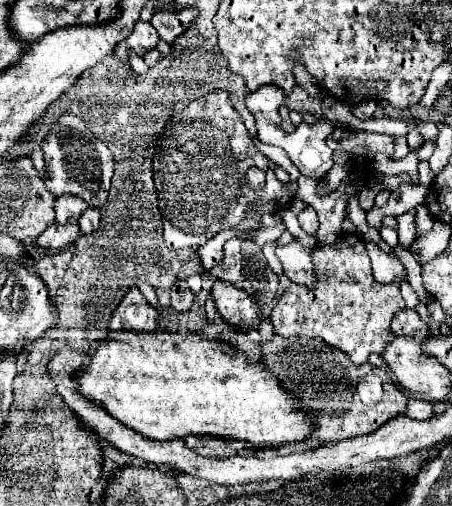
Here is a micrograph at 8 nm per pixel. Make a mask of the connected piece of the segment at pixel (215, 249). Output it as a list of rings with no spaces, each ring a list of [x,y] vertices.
[[[244,221],[234,227],[234,229],[228,229],[228,231],[220,231],[216,237],[212,237],[212,241],[206,241],[206,245],[198,247],[198,255],[200,255],[200,261],[206,269],[212,269],[214,265],[218,265],[222,261],[222,255],[224,255],[224,243],[238,235],[240,231],[244,231]]]

